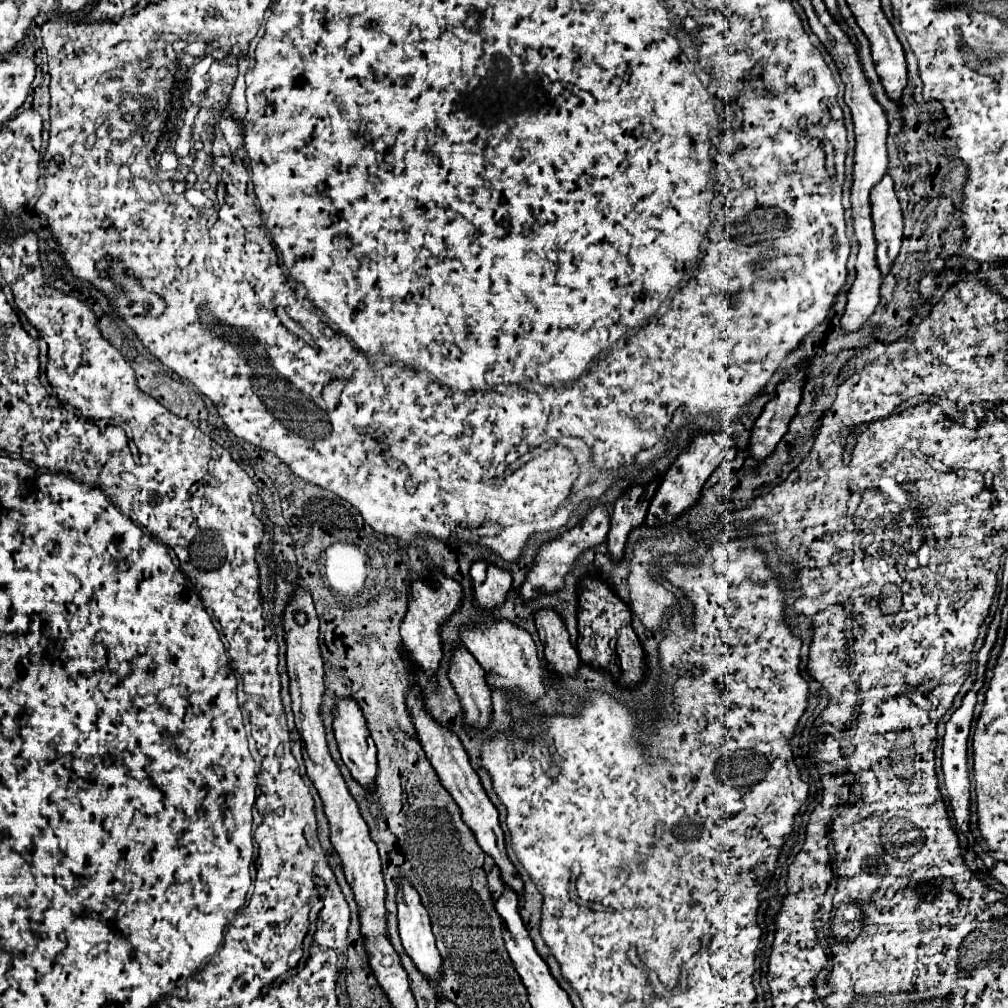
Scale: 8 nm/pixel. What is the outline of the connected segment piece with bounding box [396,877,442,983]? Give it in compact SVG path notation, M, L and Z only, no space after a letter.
M398 877L398 895L396 895L396 905L398 905L398 929L400 929L400 937L402 937L402 945L408 951L408 955L412 957L414 965L430 979L430 983L438 983L440 981L440 971L442 971L442 963L440 963L440 953L434 945L434 935L432 935L432 927L430 927L430 917L424 909L424 905L420 903L420 895L418 891L408 885L408 881L404 877Z

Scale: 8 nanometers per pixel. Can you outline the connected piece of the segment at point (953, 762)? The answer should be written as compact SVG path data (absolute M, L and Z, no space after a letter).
M996 637L990 639L988 643L988 651L980 653L980 671L978 671L978 681L974 685L974 689L964 697L962 701L962 707L956 709L946 725L946 735L944 735L944 749L942 749L942 773L944 773L944 783L946 783L946 789L948 789L948 795L950 795L950 805L954 809L954 817L962 823L970 817L970 773L968 773L968 735L970 735L970 723L972 723L972 717L974 717L974 707L976 707L976 693L980 691L982 683L984 683L984 671L986 671L986 663L988 663L988 653L990 653L990 647L994 643Z

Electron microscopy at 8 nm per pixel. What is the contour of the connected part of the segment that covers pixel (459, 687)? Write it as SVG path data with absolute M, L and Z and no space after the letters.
M462 645L454 647L448 679L464 707L464 725L478 729L490 725L492 701L490 687L486 683L486 673L474 659L474 655Z

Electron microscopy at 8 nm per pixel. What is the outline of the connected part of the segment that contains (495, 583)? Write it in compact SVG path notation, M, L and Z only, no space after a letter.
M474 561L472 563L472 579L474 579L474 599L480 607L492 609L500 605L512 585L512 575L506 569L496 567L488 561Z

